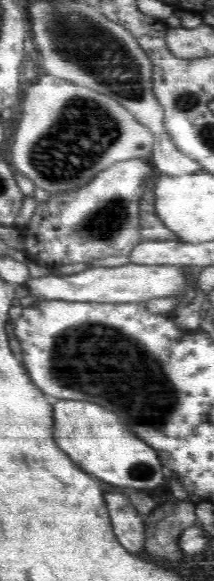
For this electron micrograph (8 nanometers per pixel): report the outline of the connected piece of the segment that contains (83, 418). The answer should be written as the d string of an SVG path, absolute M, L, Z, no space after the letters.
M53 400L55 406L55 443L69 454L69 458L93 477L114 487L157 488L165 480L165 468L159 460L158 450L151 448L131 432L113 412L85 402Z

